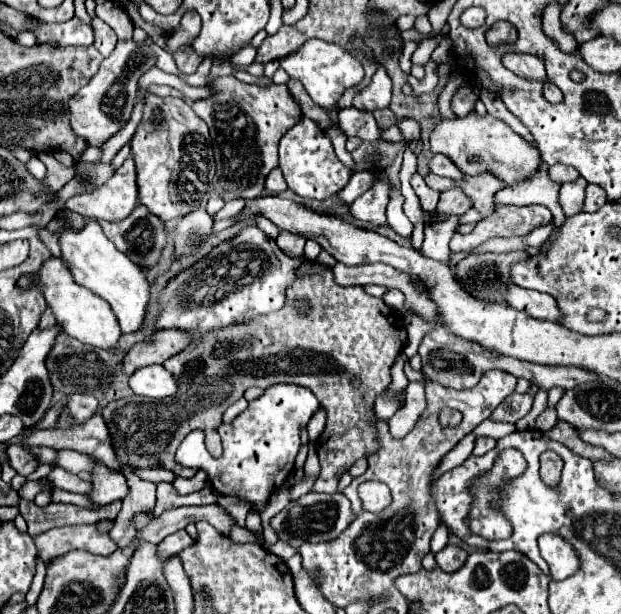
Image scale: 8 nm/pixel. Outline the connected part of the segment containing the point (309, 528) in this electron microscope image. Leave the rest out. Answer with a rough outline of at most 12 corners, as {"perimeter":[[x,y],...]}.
{"perimeter":[[308,492],[272,526],[294,548],[334,540],[356,518],[342,494]]}

